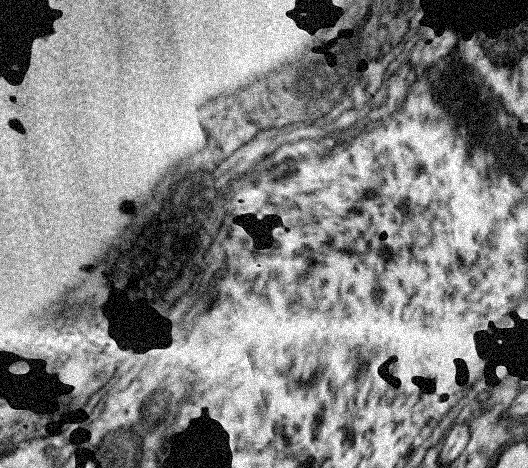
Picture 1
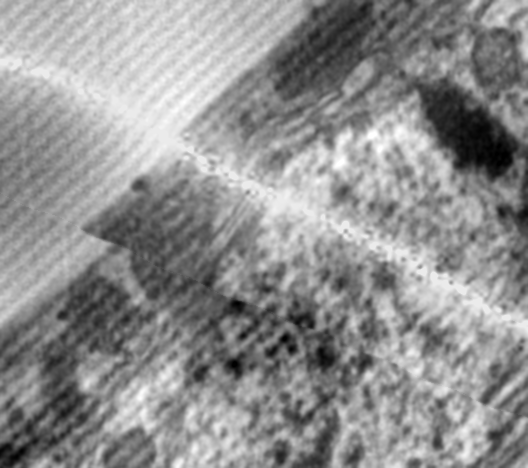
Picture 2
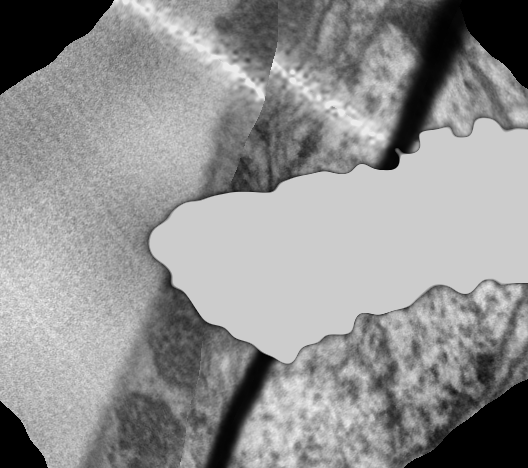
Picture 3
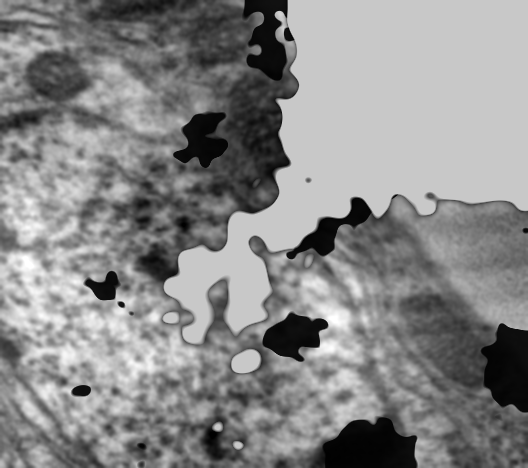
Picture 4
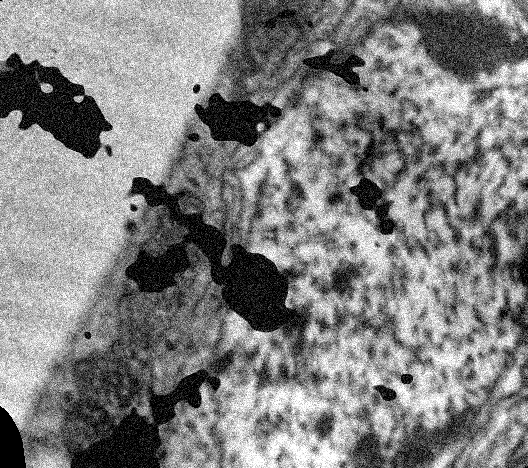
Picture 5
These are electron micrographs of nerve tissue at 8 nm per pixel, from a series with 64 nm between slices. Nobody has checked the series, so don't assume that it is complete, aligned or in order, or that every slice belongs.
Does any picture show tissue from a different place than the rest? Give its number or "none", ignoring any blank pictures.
none

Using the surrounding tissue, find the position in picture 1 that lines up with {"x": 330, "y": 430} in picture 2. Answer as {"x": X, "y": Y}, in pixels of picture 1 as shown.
{"x": 331, "y": 399}

